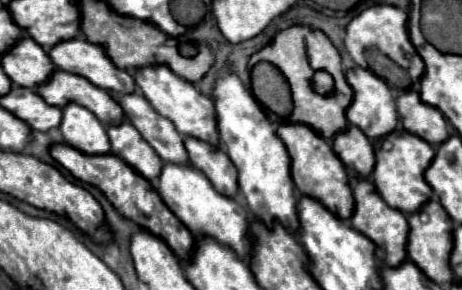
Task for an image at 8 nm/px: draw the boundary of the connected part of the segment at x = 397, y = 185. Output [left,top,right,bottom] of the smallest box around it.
[373,132,435,214]

